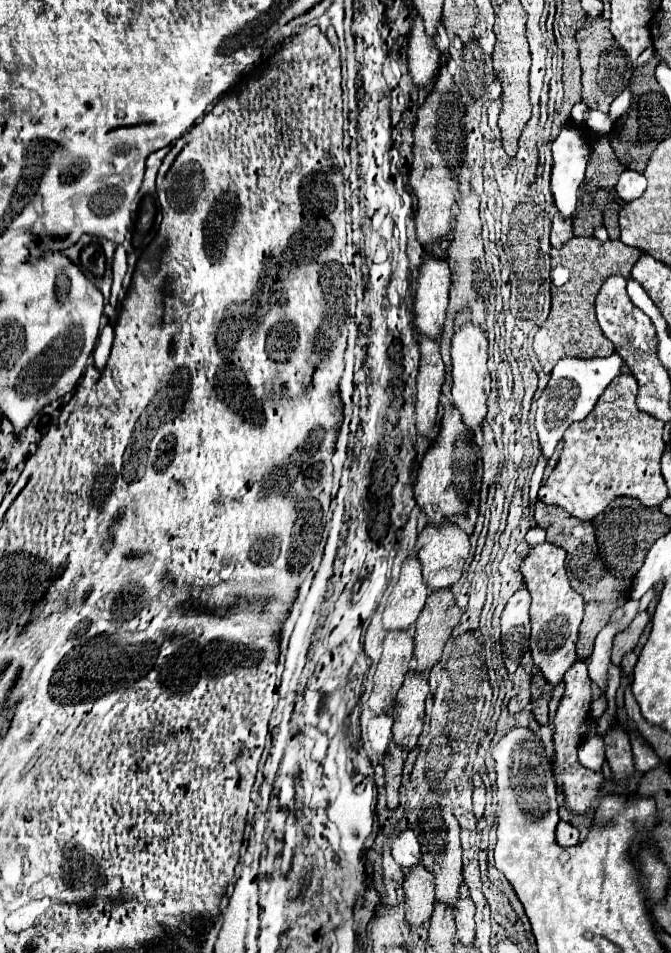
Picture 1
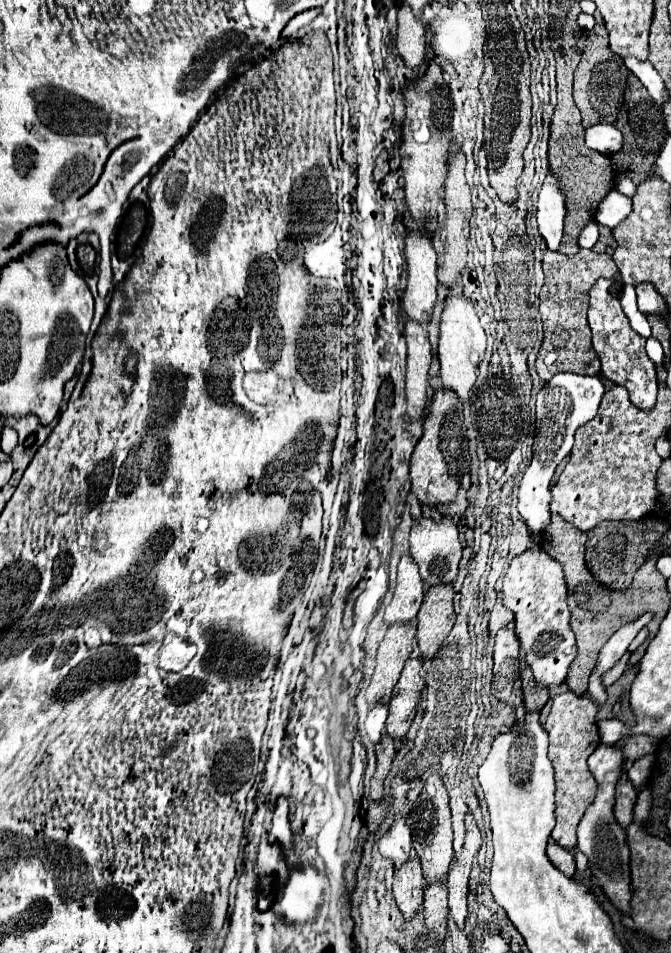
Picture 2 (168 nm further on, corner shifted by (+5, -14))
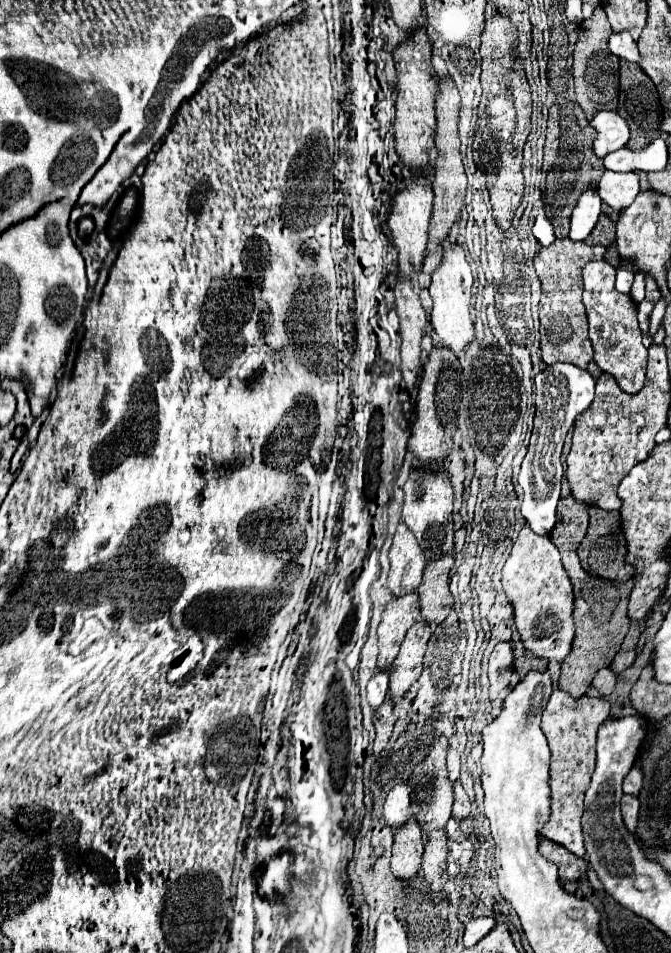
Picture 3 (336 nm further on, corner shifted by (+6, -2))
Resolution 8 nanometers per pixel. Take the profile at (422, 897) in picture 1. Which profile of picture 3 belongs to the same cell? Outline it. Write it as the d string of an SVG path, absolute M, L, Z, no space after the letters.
M414 816L404 824L404 828L394 832L392 846L392 872L402 880L410 880L420 870L420 860L424 852L424 834L418 828Z

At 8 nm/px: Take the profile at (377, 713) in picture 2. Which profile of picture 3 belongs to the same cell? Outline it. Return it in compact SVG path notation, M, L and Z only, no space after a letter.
M378 670L378 672L370 678L368 688L366 688L366 696L368 696L370 706L372 706L372 708L378 708L378 704L384 702L386 692L388 692L388 670Z

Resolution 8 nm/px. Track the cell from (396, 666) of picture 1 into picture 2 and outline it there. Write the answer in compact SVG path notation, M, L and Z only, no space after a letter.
M415 622L395 624L387 630L377 650L377 666L365 694L369 706L389 704L393 686L397 684L399 674L413 650L413 638L415 638Z

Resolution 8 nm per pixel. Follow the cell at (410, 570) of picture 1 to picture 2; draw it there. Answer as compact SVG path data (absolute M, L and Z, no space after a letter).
M403 556L399 562L397 572L397 586L393 592L393 600L385 608L385 624L407 624L411 622L423 602L425 590L421 576L417 572L417 564L411 560L411 556Z

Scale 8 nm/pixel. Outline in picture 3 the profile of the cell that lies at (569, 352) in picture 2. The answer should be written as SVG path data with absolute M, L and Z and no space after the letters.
M570 238L554 240L550 246L540 248L534 258L534 270L542 282L540 300L540 350L546 364L570 362L586 368L592 360L592 344L588 340L588 320L582 304L582 268L590 260L604 260L606 248L572 242Z

